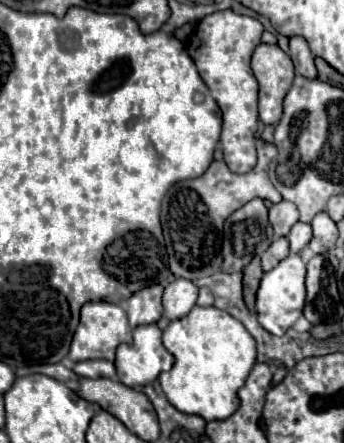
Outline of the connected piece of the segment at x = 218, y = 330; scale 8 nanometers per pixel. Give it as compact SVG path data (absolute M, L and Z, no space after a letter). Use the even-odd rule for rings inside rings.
M195 305L183 319L171 321L163 331L163 345L175 357L173 369L159 375L169 403L187 415L199 415L205 421L225 419L239 407L237 391L255 365L255 339L241 321L217 307Z

